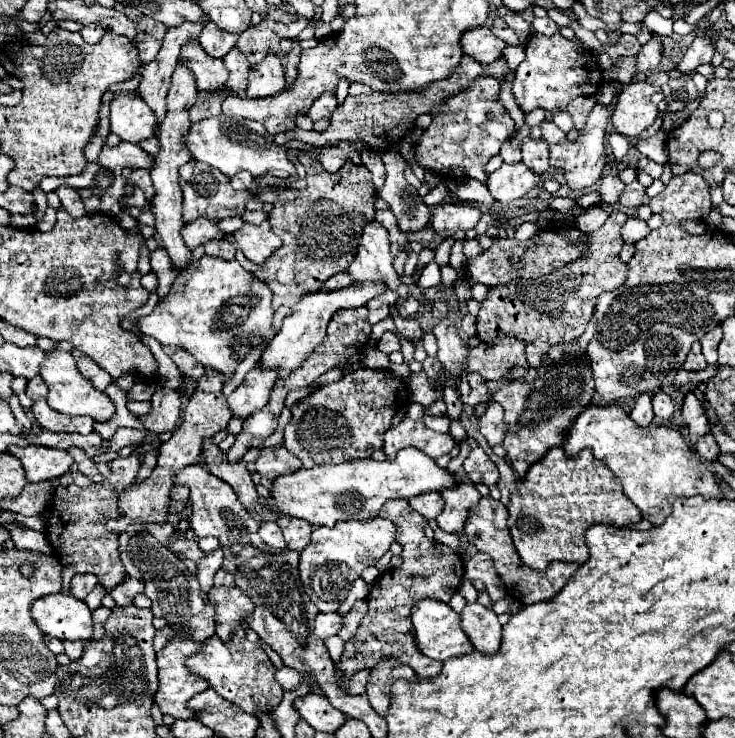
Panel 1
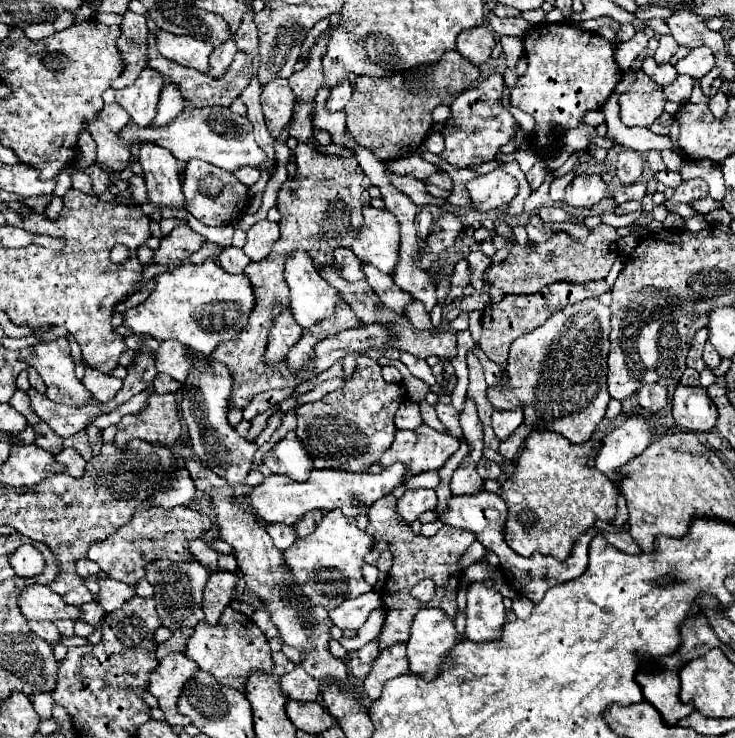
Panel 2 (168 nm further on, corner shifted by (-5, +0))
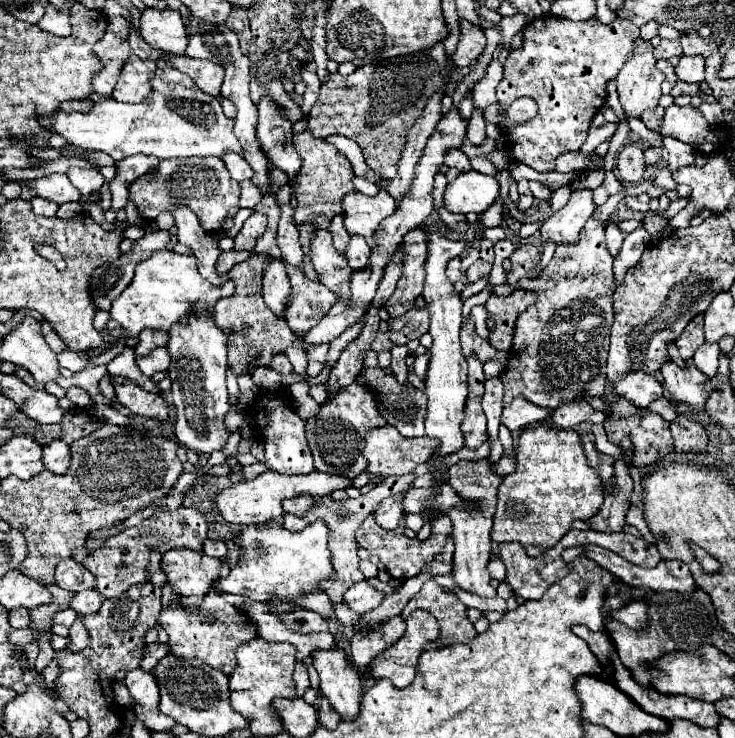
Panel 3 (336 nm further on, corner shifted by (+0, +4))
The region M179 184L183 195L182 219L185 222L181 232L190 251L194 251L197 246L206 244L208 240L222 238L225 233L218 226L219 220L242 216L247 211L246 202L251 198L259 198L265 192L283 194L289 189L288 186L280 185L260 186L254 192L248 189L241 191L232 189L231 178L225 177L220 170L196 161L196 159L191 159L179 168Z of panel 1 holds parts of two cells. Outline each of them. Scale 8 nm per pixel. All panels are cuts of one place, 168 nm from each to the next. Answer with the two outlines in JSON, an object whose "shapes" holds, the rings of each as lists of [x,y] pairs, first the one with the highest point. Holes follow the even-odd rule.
{"shapes":[[[[191,159],[179,168],[179,184],[183,195],[182,219],[185,223],[193,222],[194,219],[200,217],[213,218],[219,221],[232,216],[242,216],[247,211],[246,202],[251,198],[259,198],[265,192],[283,194],[289,189],[288,186],[280,185],[260,186],[254,192],[248,189],[241,191],[232,189],[231,178],[225,177],[224,173],[220,173],[220,170],[196,161],[196,159]]],[[[200,217],[185,223],[181,232],[189,250],[194,251],[197,246],[206,244],[208,240],[222,238],[225,233],[218,226],[218,222],[213,218]]]]}

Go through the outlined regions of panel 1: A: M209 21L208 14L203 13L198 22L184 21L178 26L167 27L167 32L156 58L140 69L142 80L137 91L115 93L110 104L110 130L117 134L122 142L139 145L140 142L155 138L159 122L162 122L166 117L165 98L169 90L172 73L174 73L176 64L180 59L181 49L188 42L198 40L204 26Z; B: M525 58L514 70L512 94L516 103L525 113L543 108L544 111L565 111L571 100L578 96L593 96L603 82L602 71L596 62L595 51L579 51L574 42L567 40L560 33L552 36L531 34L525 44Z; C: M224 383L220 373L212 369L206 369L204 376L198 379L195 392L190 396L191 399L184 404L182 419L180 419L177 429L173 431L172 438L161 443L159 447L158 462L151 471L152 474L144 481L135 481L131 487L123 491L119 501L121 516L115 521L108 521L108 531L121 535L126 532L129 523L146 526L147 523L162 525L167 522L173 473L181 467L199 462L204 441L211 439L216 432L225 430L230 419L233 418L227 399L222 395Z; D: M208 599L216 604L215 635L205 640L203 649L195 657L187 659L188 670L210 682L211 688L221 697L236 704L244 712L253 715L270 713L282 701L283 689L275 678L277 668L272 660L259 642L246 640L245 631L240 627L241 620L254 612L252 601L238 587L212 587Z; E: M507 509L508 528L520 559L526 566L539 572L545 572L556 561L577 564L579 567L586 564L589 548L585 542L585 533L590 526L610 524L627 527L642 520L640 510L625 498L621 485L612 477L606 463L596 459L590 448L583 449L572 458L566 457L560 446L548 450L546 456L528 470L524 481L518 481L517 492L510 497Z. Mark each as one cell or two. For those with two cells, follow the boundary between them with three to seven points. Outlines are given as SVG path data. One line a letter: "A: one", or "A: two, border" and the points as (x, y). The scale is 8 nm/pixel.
A: two, border (136, 91), (155, 114), (158, 123)
B: one
C: one
D: two, border (240, 627), (234, 632), (227, 643), (221, 641), (215, 634)
E: one

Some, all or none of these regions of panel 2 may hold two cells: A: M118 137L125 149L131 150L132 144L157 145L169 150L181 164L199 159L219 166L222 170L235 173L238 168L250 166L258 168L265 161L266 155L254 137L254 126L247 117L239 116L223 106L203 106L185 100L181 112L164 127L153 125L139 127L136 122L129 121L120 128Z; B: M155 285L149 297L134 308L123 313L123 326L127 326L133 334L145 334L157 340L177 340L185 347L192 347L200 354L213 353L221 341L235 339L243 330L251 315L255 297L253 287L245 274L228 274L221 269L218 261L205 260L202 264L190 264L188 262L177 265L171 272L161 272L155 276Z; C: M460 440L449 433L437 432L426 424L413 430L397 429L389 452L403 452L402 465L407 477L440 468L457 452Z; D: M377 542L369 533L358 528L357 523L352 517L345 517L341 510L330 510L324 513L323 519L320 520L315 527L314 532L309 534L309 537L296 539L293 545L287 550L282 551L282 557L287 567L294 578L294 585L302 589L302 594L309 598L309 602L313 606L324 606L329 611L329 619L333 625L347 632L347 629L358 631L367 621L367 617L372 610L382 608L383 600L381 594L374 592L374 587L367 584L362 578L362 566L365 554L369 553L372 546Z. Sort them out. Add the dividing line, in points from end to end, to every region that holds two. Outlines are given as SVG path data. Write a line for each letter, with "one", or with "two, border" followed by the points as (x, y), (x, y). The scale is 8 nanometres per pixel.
A: one
B: one
C: one
D: two, border (372, 591), (343, 599), (329, 611)

